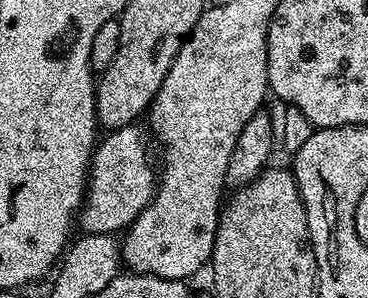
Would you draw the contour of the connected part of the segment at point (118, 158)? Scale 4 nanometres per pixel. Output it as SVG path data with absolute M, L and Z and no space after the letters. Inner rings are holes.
M136 123L112 129L106 134L107 138L104 136L96 144L95 154L91 156L87 192L77 218L78 228L84 234L122 234L137 215L149 207L157 184L157 165L151 162L148 130L141 126Z

